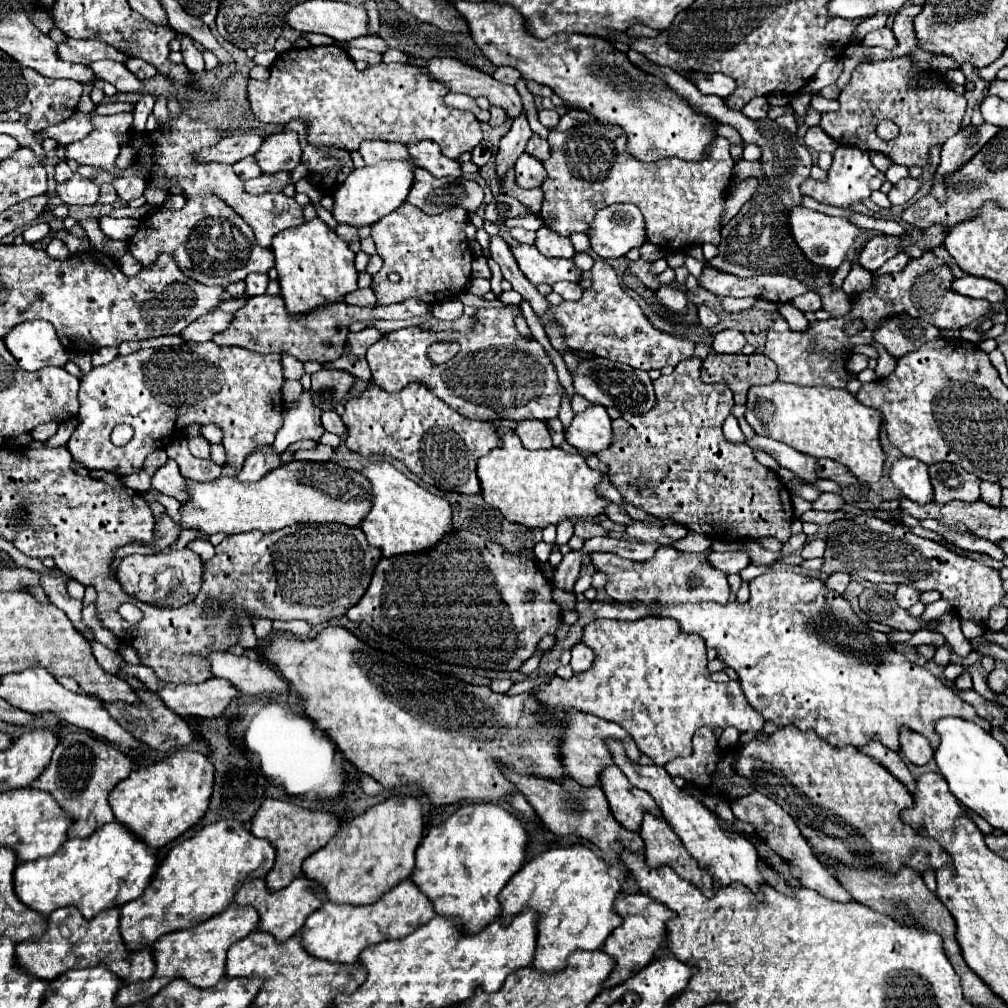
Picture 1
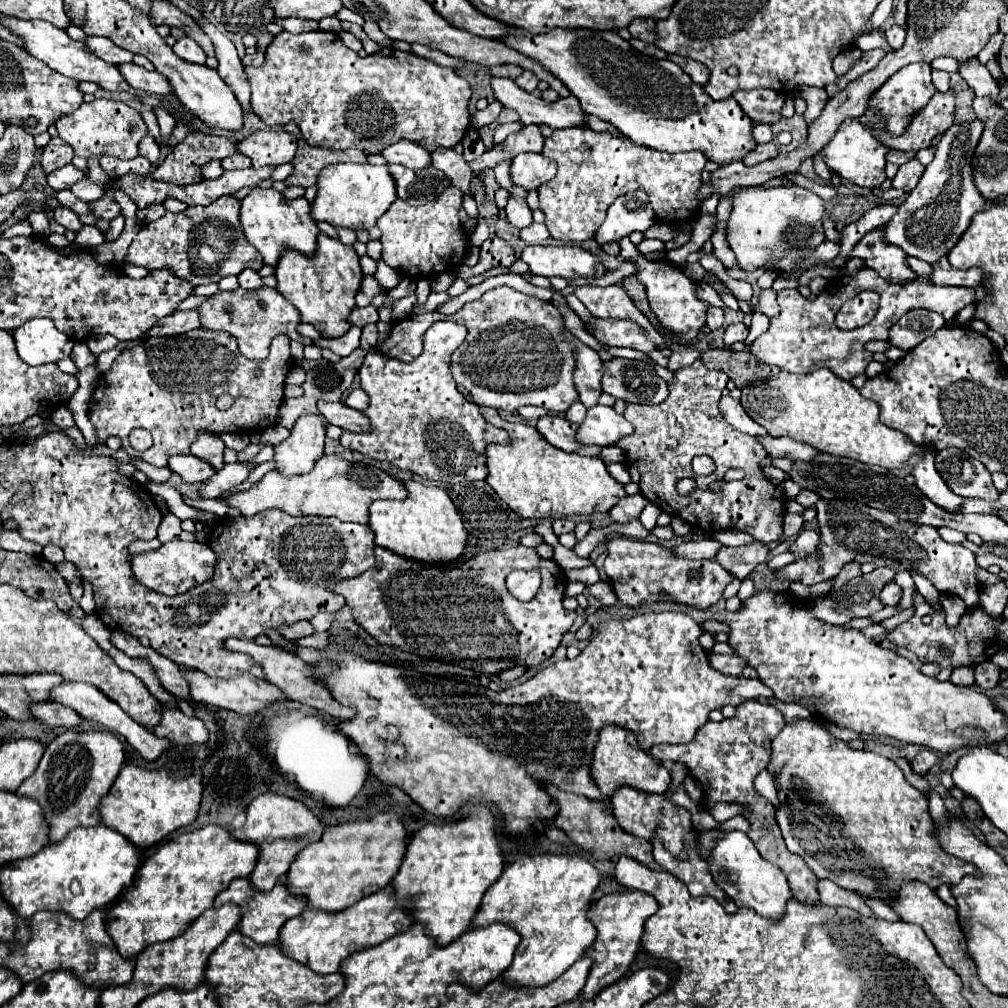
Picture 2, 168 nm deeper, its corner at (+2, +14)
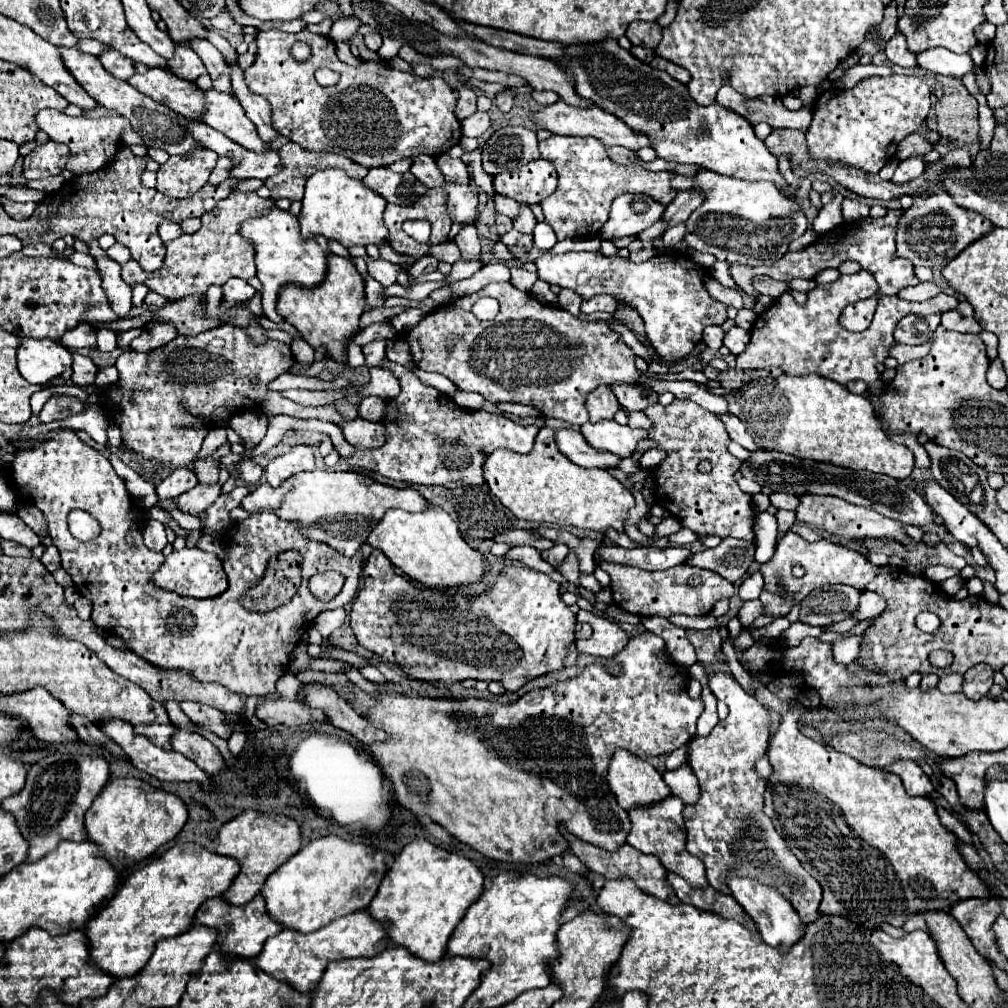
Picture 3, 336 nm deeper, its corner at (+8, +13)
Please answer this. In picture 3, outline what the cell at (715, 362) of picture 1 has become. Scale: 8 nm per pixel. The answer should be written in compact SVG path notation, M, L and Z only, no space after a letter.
M706 366L704 368L704 374L706 374L706 378L708 380L716 380L716 382L720 382L720 386L722 388L730 388L730 390L736 390L736 388L740 388L742 384L746 384L748 380L754 380L754 378L760 378L760 376L768 376L768 374L764 374L764 370L746 370L746 372L742 372L742 370L726 370L726 372L716 372L716 370L712 370L710 366Z

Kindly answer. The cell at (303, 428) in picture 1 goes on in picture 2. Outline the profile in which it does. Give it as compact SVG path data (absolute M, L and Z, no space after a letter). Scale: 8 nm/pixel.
M300 415L290 431L290 437L274 447L276 469L282 469L282 473L290 477L308 473L316 459L324 453L324 433L326 425L322 415Z

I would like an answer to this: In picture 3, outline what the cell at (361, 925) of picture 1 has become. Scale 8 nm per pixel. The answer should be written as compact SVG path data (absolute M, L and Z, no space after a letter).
M358 910L338 920L332 920L328 926L310 934L282 930L280 934L266 940L264 950L256 956L256 966L262 972L270 974L272 978L286 982L290 984L290 988L306 994L312 992L314 986L318 986L322 972L330 960L372 958L382 950L386 950L386 946L390 946L390 940L384 932L384 926L380 926L380 922L370 918L368 910Z

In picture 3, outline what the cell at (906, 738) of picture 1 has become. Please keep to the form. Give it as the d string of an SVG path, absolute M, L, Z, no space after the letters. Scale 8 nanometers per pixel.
M898 760L890 766L886 766L884 770L896 774L902 780L902 784L910 796L930 796L934 792L930 778L924 774L924 770L914 760Z

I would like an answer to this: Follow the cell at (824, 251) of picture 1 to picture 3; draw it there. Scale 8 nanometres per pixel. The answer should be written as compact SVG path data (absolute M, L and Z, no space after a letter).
M700 168L692 188L704 196L704 202L686 220L684 242L688 250L710 252L722 262L768 266L782 258L788 244L808 228L798 202L780 194L770 182L746 182Z

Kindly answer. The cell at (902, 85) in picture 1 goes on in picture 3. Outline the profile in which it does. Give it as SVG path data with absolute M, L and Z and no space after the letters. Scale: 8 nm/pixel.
M914 132L914 134L906 136L906 138L898 144L896 158L898 158L898 160L904 160L904 158L908 158L908 156L912 156L912 154L928 154L930 150L932 150L932 146L930 146L918 132Z

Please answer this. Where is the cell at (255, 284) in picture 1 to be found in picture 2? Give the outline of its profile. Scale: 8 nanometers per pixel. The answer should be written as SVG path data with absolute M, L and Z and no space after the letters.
M244 269L238 275L238 283L240 283L242 289L258 289L262 285L262 277L254 269Z

